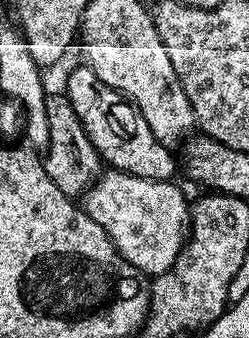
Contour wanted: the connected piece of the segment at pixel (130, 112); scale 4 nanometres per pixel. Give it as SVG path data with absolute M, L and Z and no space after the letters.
M80 63L69 75L66 96L105 166L146 180L173 180L172 172L178 169L177 158L176 161L172 158L173 150L154 139L154 131L150 131L150 123L146 123L139 109L127 97L102 83L88 64Z

